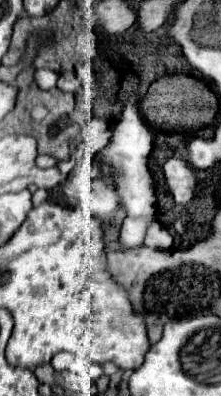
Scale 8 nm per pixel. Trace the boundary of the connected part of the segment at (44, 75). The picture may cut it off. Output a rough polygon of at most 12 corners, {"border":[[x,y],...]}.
{"border":[[36,69],[34,81],[40,89],[52,89],[59,74]]}

